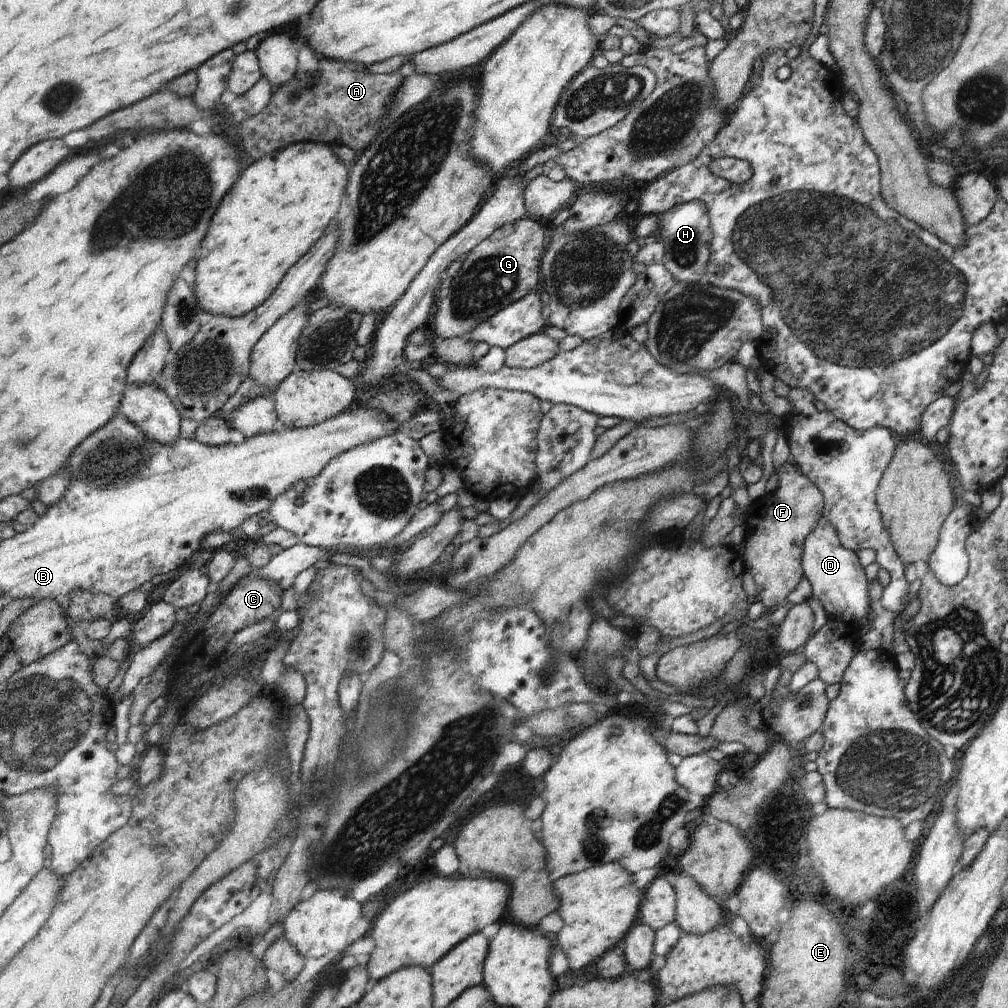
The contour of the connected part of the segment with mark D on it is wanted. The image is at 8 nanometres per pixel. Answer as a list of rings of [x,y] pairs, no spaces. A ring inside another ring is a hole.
[[[821,516],[804,538],[800,556],[802,576],[812,588],[812,597],[821,603],[829,617],[849,623],[853,630],[867,614],[871,601],[867,596],[867,579],[853,551],[839,544],[834,528]]]

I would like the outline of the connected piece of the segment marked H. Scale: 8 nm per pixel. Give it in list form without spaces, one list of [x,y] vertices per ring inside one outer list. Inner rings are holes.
[[[701,199],[689,201],[669,209],[661,215],[659,234],[666,246],[665,266],[678,281],[706,283],[704,279],[711,258],[711,225],[707,208]]]

